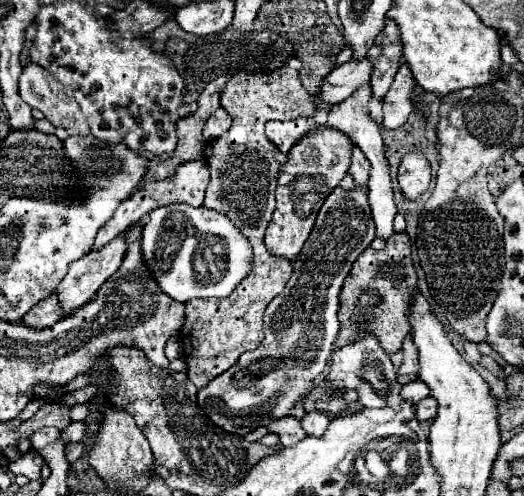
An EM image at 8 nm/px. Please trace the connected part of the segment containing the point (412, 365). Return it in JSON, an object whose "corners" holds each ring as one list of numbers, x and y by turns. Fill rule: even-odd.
{"corners":[[411,340,403,342,403,352,405,352,405,358,403,358,403,364,401,364,401,368,397,372,399,374,417,374,419,360,417,360,417,350,415,350]]}

